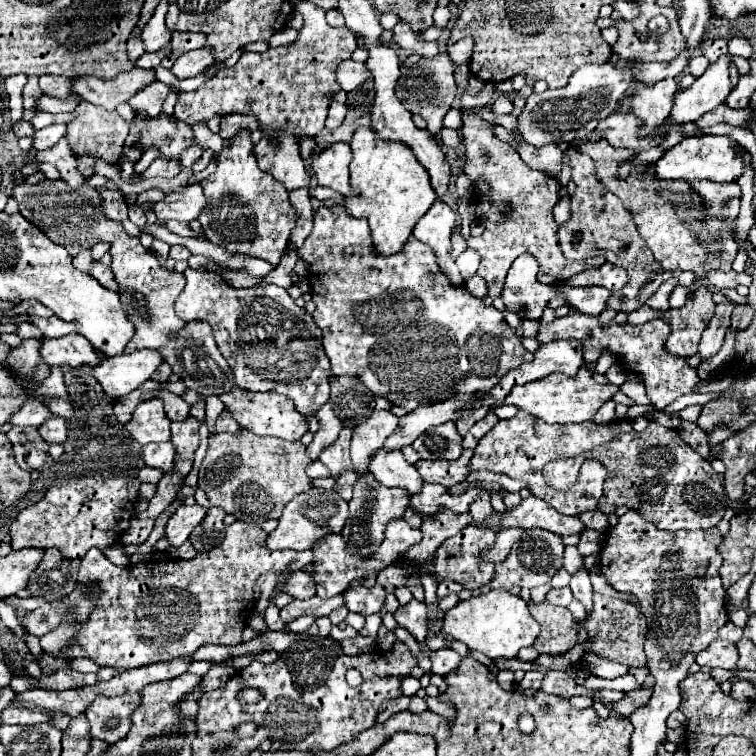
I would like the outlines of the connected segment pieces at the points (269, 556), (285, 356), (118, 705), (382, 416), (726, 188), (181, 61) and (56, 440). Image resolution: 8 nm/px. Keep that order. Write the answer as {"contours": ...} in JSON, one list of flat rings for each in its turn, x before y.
{"contours":[[[236,520,234,524,225,528,225,537,218,548,210,552,202,552,192,560,172,560,172,562,146,562,138,566,114,566,98,548,92,548,80,562,78,570,78,586,92,586,96,584,100,594,94,596,94,610,84,622,70,620,64,616,60,626,40,638,42,650,52,656,62,656,64,660,74,658,92,658,100,668,110,666,118,674,156,664,156,662,170,662,178,656,190,656,200,646,206,644,222,644,222,646,236,646,242,642,242,630,248,624,250,614,254,612,254,584,260,574,266,572,282,572,294,560,296,552,270,552,262,548,266,540,266,532,260,526,246,524]],[[186,268,186,288,176,300,176,314,184,322,204,320,212,326,216,346,230,364,238,388,252,392,276,390,292,398,300,414,312,414,312,416,320,410,322,404,328,402,330,398,328,376,332,374,332,370,330,360,326,358,322,348,322,332,314,324,314,318,304,308,298,308,284,288,262,282,252,288,236,290,230,284,226,284,218,272]],[[122,694,114,698,98,696,86,710,86,718,92,726,92,738,108,744,118,742,130,730,130,712,138,708,140,694]],[[374,410,372,416,364,422,360,422,354,432,352,432,352,460,354,468,364,472,366,470,366,460,384,446,384,440,394,432,398,426,398,418,388,412,388,410]],[[690,182,690,184,706,200,706,210,710,214,716,214,724,206,726,198,740,196,738,184,710,184,710,182]],[[200,48,200,50,190,50,190,52,184,52,176,62,174,66,170,68,170,72,184,80,184,78,192,78,192,76,198,76,206,66,210,66,214,62,214,56,210,56,210,52,206,52,206,48]],[[54,416,54,420,48,420,46,424,42,424,42,428,38,428,38,432,48,444,64,444,68,438,66,422,60,416]]]}

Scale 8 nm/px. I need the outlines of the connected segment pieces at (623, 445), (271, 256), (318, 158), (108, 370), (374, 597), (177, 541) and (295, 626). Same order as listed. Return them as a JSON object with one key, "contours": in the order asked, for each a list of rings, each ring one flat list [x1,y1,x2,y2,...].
{"contours":[[[650,422,644,432,630,432,630,434,618,434,614,440,594,448,590,458,598,460,602,466,606,466,608,476,604,482,604,494,598,502,598,510,604,514,614,512,618,506,628,506,636,510,640,516,644,516,648,522,652,522,660,530,708,530,716,526,724,512,730,508,728,494,724,490,722,476,716,474,708,460,704,460,696,450,692,450,674,428,664,428,656,422]],[[240,128,232,138,224,140,224,148,214,152,214,160,218,164,216,172,202,184,206,208,198,216,198,222,204,236,224,250,262,258,276,266,284,250,288,250,288,238,298,220,288,190,258,168,250,130]],[[344,142,332,144,330,148,316,152,312,156,312,170,320,186,332,188,344,196,354,196,356,190,350,186,348,164,352,160,350,146]],[[136,350,132,354,104,358,92,370,92,376,100,382,106,396,122,398,142,386,160,364,158,350]],[[376,584,372,588,352,586,344,592,344,606,350,612,370,616,370,614,380,612,380,608,384,606,384,598,386,598,386,590,380,584]],[[182,504,182,506,176,510,176,514,166,522,164,536,168,538,168,544,174,546,174,548,182,546,182,544,188,540,192,528,198,526,198,522,202,520,204,514,206,514,206,508,202,508,202,506,198,506,198,504,194,504,194,506]],[[302,616,302,618,294,620,294,622,290,622,290,624,288,624,288,630,290,630,290,632,306,632,314,620,316,620,314,616]]]}

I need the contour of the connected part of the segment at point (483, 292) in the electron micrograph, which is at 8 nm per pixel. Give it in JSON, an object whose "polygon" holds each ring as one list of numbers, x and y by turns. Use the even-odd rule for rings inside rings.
{"polygon":[[480,276,468,278,468,280,464,282,464,286,466,286,468,292,470,292,472,296,476,296,476,298,486,298,486,296,488,296,488,286,486,286,486,282,484,282]]}

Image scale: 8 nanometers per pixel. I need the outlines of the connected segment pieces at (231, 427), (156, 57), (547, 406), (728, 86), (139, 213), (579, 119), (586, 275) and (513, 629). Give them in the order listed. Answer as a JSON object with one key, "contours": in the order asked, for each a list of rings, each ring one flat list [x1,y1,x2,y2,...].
{"contours":[[[222,412,216,420,216,434,222,434,222,432,228,432,228,434,240,432,238,424,234,424,234,420,230,420,230,416,226,416,226,412]],[[166,46,162,52,154,52,154,54,148,54,148,52,144,52,138,60,136,60,136,66,138,68,154,68,154,66,158,66,160,62,162,62,162,58,164,58,164,54,170,50,170,46]],[[582,366,576,376,546,376,546,380,536,380,534,384,522,384,518,388,512,388,510,396,506,396,504,404,518,406,520,410,530,412,532,416,550,422,550,424,570,424,570,422,586,422,592,420,594,414,600,410,604,402,608,402,620,388,616,384,598,384,590,370]],[[732,54,720,56,714,64,708,66,708,70,700,78,694,80,688,90,676,92,670,120,674,124,696,122,702,114,724,104,724,100,734,88,730,80,730,64]],[[132,204,132,206,130,206,130,214,128,214,128,218,130,218,138,228,142,228,142,226,146,224,146,212,144,212,142,206]],[[610,62,606,64,584,64,580,66,566,88,546,90,542,94,532,94,518,116,518,132,528,144,544,146,544,144,570,144,576,138,588,136,596,130,598,122,610,112,614,112,618,98,622,98,630,86,636,82,630,68,618,68]],[[606,262,598,268,590,268,578,276,572,276,568,280,568,286,604,286,612,292,618,292,620,288,624,288,626,282,628,282,626,270]],[[490,590,486,594,472,596,470,600,462,600,460,604,458,602,458,594,448,594,438,602,442,612,448,610,444,614,444,632,450,634,454,640,464,642,470,650,482,652,492,660,516,658,518,650,524,646,532,646,540,632,538,622,530,616,528,604,508,590]]]}

